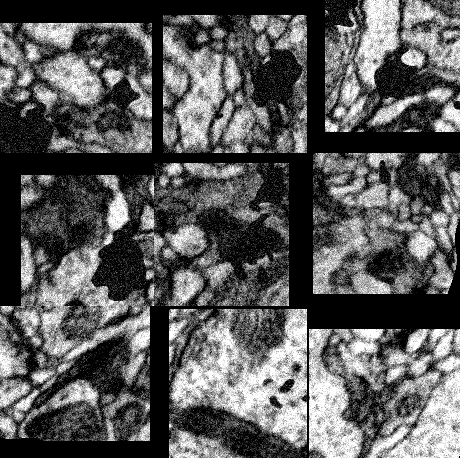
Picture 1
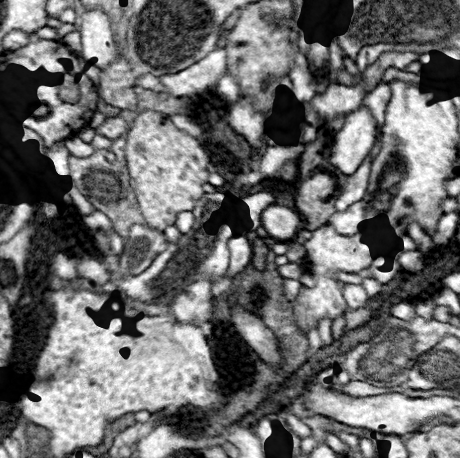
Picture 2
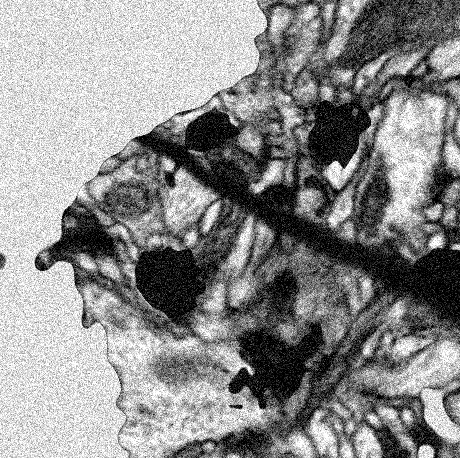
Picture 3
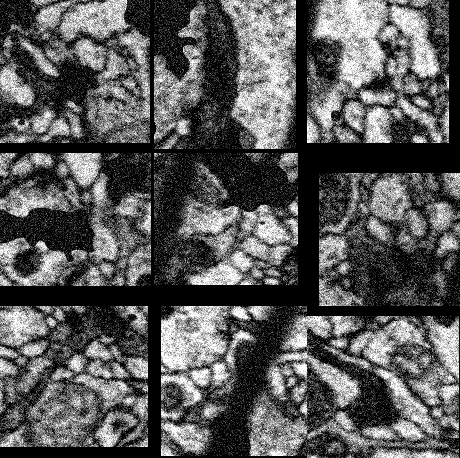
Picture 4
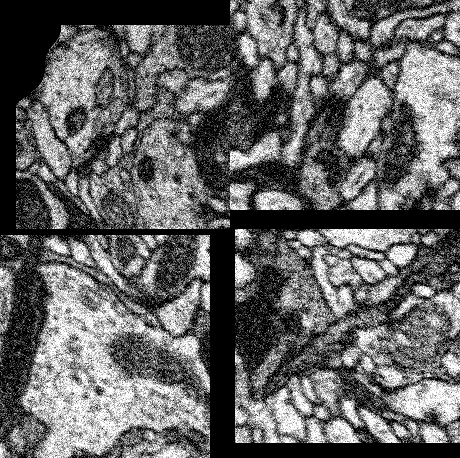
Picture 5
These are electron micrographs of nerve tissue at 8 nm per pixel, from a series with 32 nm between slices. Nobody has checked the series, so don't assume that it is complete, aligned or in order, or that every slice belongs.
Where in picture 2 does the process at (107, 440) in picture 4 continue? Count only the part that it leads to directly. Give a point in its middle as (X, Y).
(452, 365)

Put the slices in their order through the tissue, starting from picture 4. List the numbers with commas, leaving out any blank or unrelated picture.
4, 1, 5, 3, 2

